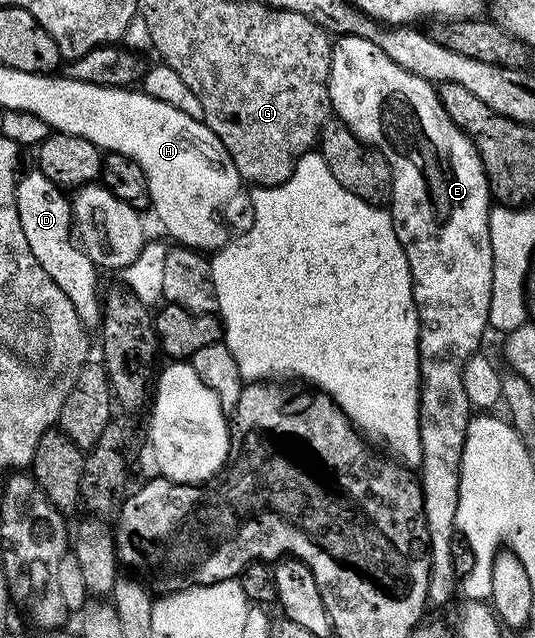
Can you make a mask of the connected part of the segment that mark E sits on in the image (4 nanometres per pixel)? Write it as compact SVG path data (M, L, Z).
M341 36L332 45L328 75L328 103L331 111L352 133L371 148L377 148L392 171L390 211L394 234L402 242L410 266L412 297L420 319L420 462L418 479L424 495L424 521L428 527L430 586L428 602L434 609L448 604L456 592L458 577L454 570L452 535L457 535L456 510L460 493L462 446L470 419L462 370L469 358L481 351L484 332L489 331L490 290L494 278L494 258L490 246L490 185L480 161L476 144L446 114L440 93L431 80L423 80L398 66L374 42L357 36Z

